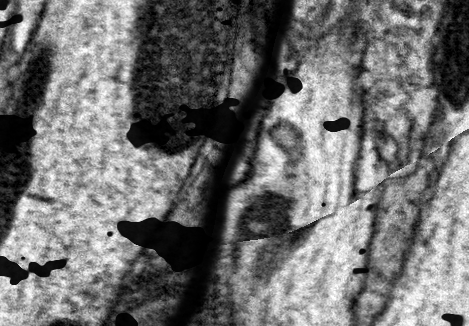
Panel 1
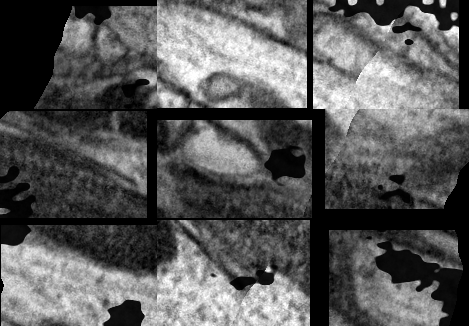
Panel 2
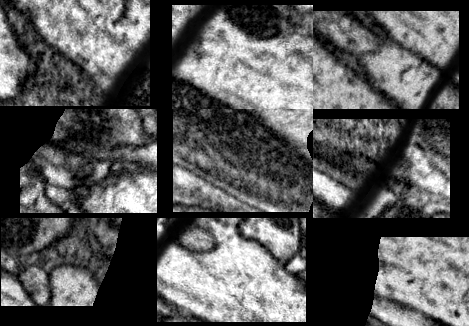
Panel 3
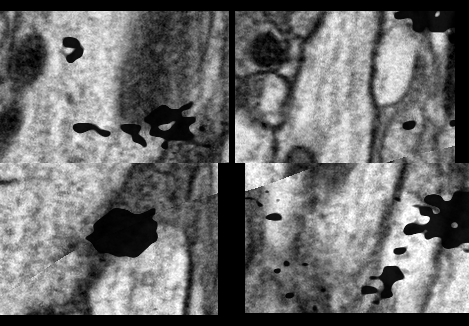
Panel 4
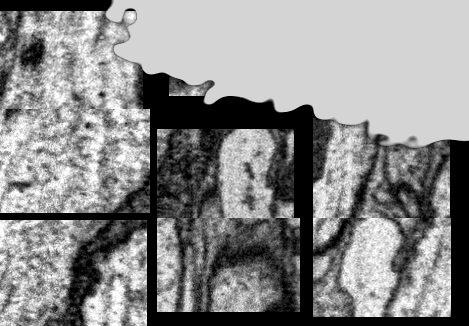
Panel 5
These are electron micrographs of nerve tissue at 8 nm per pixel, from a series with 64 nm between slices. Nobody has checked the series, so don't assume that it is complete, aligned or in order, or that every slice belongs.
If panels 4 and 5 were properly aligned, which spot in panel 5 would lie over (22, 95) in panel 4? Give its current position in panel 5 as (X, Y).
(26, 90)

